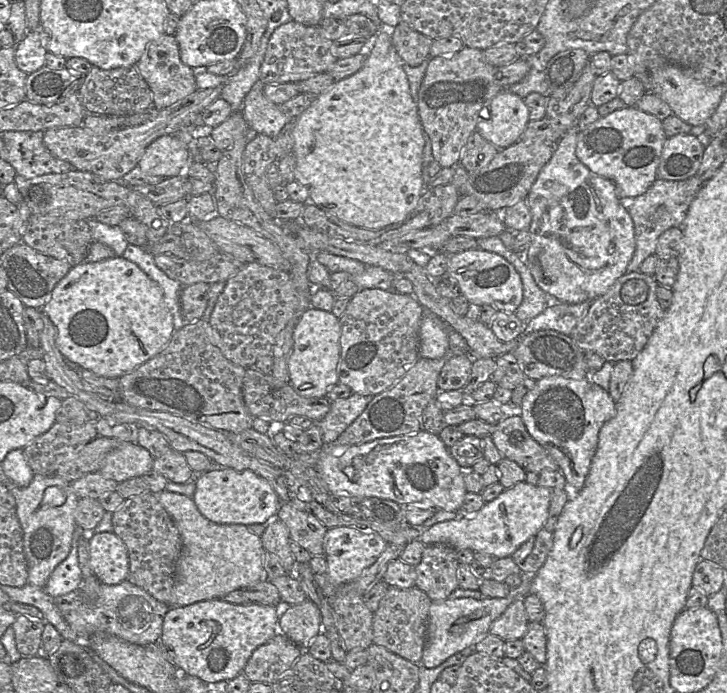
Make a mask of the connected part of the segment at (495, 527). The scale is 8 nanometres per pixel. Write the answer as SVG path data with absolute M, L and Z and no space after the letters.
M525 481L505 489L490 502L470 517L437 523L426 529L419 541L425 545L445 544L455 549L470 549L489 554L494 558L511 557L511 555L530 537L535 536L548 517L551 490Z

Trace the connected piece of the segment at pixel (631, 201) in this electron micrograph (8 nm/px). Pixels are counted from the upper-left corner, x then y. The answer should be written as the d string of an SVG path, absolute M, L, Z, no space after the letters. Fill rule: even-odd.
M695 176L678 181L657 178L644 194L635 198L622 198L627 202L627 210L634 223L636 241L634 255L626 268L627 273L639 271L642 262L655 254L657 240L664 231L671 227L681 227L702 186L703 182Z

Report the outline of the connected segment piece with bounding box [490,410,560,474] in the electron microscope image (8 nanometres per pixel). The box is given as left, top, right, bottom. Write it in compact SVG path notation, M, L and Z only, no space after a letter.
M509 410L509 416L494 425L490 437L505 458L516 462L526 472L560 470L546 449L531 437L517 413Z

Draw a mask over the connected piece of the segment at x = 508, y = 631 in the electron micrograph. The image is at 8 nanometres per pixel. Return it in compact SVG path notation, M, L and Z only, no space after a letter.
M516 600L491 623L489 633L503 641L522 639L527 632L528 623L523 600Z

